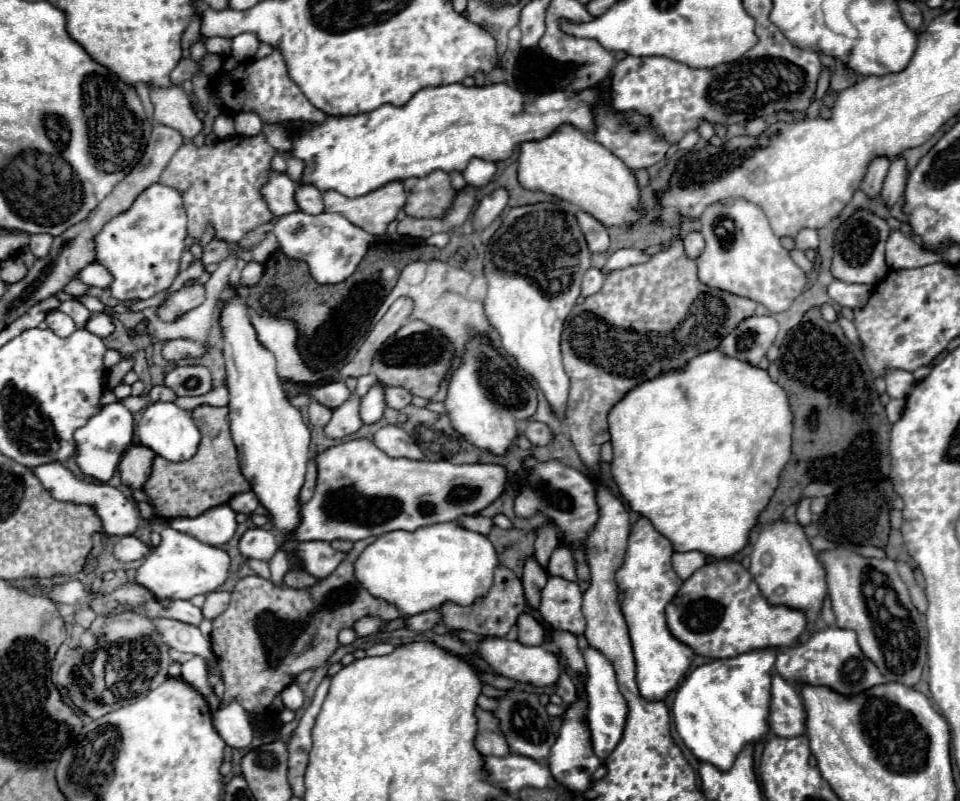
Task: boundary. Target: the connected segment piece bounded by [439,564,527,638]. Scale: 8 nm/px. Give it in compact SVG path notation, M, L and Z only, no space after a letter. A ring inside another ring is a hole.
M497 566L495 568L495 582L489 590L487 596L477 598L471 606L457 606L453 602L445 602L439 612L441 612L441 624L445 624L447 628L455 628L455 630L469 630L481 636L507 636L509 628L517 622L519 614L523 614L527 608L527 600L523 594L523 584L521 580L515 576L513 570L505 568L505 566Z

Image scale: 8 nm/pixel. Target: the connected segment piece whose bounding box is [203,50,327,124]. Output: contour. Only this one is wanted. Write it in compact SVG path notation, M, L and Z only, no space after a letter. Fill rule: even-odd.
M273 50L263 60L251 60L239 64L233 72L221 72L223 58L209 54L203 62L203 70L213 78L213 84L221 90L223 108L227 108L231 114L237 114L241 110L255 110L263 122L287 122L287 120L301 120L301 122L317 122L325 120L325 112L315 108L299 90L299 86L289 78L287 64L283 60L283 54L279 50Z

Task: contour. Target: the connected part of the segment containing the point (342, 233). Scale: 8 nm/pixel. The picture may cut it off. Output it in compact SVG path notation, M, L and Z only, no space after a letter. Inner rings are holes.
M291 212L287 216L281 216L273 228L279 248L293 260L301 260L309 266L309 272L315 282L319 284L337 284L347 280L361 258L365 256L367 248L373 244L373 236L365 230L353 226L345 216L341 214L305 214L305 212Z

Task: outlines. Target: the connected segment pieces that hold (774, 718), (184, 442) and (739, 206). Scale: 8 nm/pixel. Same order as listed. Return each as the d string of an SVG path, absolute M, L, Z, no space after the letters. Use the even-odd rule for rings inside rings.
M773 674L771 680L769 728L783 738L805 734L805 710L799 690L779 674Z
M173 402L149 404L143 418L137 424L137 432L139 432L139 442L143 446L151 448L157 456L163 456L169 462L191 460L197 454L197 448L201 442L201 432L195 426L191 414L187 410L177 408Z
M737 198L733 204L717 202L705 208L699 222L701 234L705 236L705 250L699 258L695 258L695 262L703 284L761 302L773 314L787 310L801 294L807 282L805 272L781 246L759 206L745 198Z

